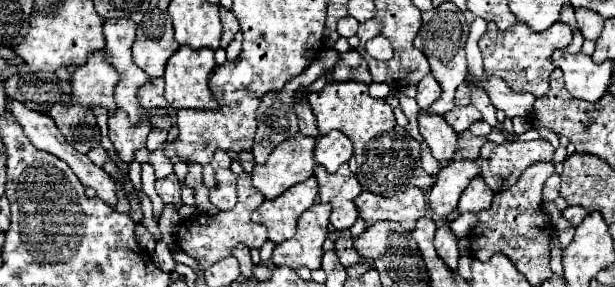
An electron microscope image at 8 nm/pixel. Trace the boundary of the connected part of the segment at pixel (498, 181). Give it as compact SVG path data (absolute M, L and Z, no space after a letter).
M542 138L532 142L486 142L480 152L482 178L494 192L502 192L510 188L530 164L538 160L550 162L552 158L554 146Z

